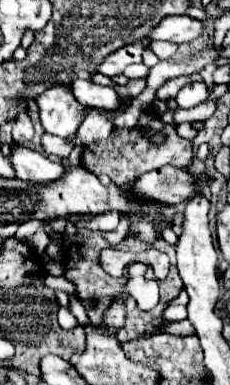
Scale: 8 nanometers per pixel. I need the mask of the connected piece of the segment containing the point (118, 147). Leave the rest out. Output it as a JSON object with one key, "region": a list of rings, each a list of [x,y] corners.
{"region":[[[144,110],[142,116],[140,116],[140,122],[138,126],[148,126],[152,132],[160,130],[160,132],[166,132],[166,142],[164,144],[150,144],[148,142],[148,136],[150,134],[140,134],[136,128],[132,130],[112,130],[110,138],[108,140],[102,140],[102,142],[94,142],[90,146],[84,148],[84,154],[82,154],[82,166],[88,168],[92,174],[100,176],[100,174],[108,174],[110,180],[118,186],[128,186],[132,180],[136,180],[136,176],[148,172],[148,170],[154,170],[154,168],[162,168],[166,164],[172,164],[172,166],[178,166],[178,168],[188,168],[190,162],[192,162],[192,142],[190,140],[182,140],[174,126],[166,126],[160,122],[158,116],[154,116],[150,110]]]}

